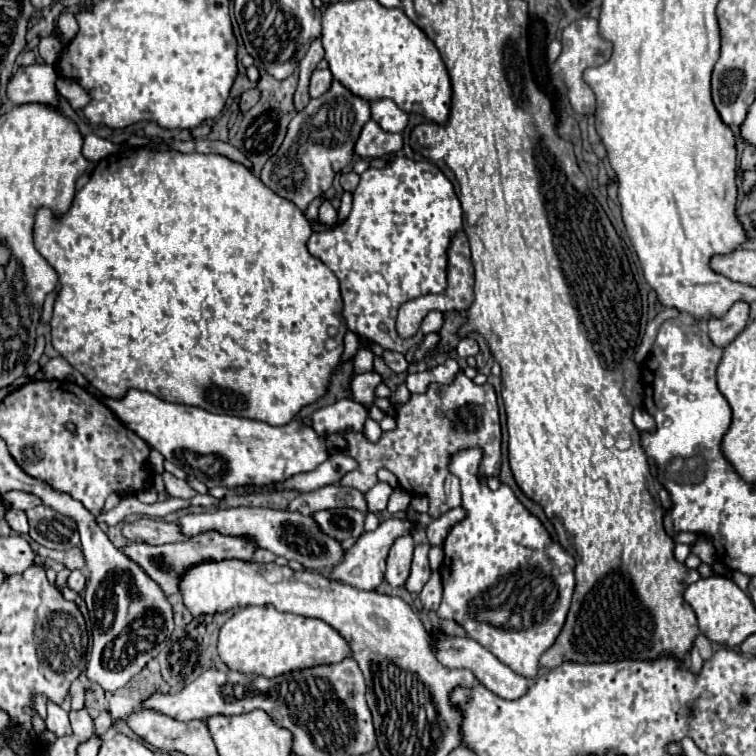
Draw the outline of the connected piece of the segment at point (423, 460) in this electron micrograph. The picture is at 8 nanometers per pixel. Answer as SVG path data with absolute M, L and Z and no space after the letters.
M462 371L454 383L434 383L426 393L412 395L408 403L396 407L396 429L382 433L378 443L370 443L362 433L344 433L348 441L346 453L358 461L358 467L346 473L340 481L344 487L354 487L366 493L376 485L376 471L386 467L398 477L398 487L412 495L424 495L430 501L428 515L438 519L442 513L460 507L460 483L448 471L450 455L460 447L482 447L484 459L480 465L482 477L500 473L500 419L496 393L490 383L474 385Z

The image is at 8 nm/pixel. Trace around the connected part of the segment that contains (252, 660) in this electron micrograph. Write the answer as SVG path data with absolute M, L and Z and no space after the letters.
M270 605L244 607L236 611L218 633L218 655L234 671L248 675L276 677L282 673L314 667L320 663L338 663L352 655L338 631L322 619L280 613Z

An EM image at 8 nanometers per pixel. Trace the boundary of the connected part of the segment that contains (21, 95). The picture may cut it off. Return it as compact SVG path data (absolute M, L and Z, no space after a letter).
M52 65L20 67L6 85L6 97L14 105L22 105L22 103L58 105L54 67Z

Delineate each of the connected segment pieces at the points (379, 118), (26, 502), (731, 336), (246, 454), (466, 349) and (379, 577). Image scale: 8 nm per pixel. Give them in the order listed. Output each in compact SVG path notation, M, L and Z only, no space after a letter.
M376 99L372 105L372 119L390 133L402 133L406 123L408 123L408 115L398 109L398 105L392 99Z
M10 491L10 493L2 495L2 503L4 503L6 507L14 507L14 509L28 511L30 507L36 507L36 505L40 505L42 501L40 501L36 495L30 495L30 493L22 493L22 491Z
M738 301L730 307L730 311L724 317L708 319L708 335L716 347L724 349L726 343L734 341L738 333L742 333L746 323L748 323L748 303Z
M130 389L122 399L108 399L106 405L138 437L158 449L164 459L184 469L210 487L274 487L286 479L308 473L328 459L326 439L316 435L310 425L294 419L288 425L274 427L234 415L214 415L198 407L176 405L154 397L152 393Z
M464 337L464 339L460 339L460 343L456 347L456 353L458 353L458 357L464 357L464 359L470 357L470 355L476 355L478 353L478 343L470 337Z
M386 519L384 523L380 523L380 527L376 531L366 531L358 537L358 541L346 551L342 563L338 563L332 573L330 579L338 581L338 583L346 583L352 585L356 589L364 589L364 591L376 591L378 585L384 581L384 563L390 551L390 545L394 543L396 537L412 533L414 531L414 523L406 521L406 519Z

